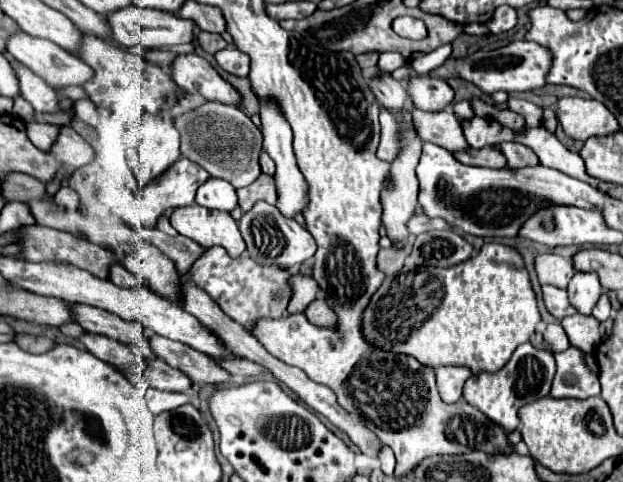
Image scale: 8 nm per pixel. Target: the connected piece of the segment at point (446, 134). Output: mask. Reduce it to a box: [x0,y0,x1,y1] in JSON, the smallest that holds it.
[412,109,470,153]

